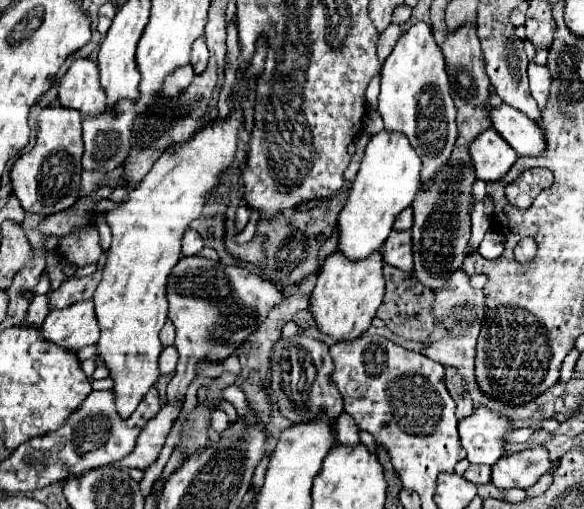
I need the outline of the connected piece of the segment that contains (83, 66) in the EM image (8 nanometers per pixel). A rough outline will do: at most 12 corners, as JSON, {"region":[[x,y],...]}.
{"region":[[77,58],[59,82],[61,106],[107,108],[99,66]]}

